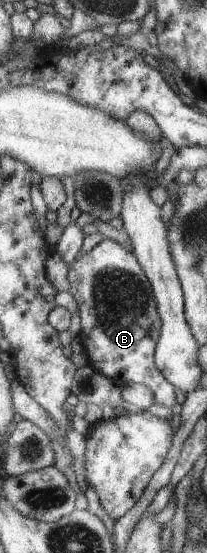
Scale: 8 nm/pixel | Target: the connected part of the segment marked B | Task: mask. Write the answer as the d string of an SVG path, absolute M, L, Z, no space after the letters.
M105 238L91 251L76 257L68 266L69 293L77 304L80 319L78 338L90 359L89 365L112 379L117 386L128 383L145 385L151 390L155 404L171 407L175 403L174 389L160 373L154 362L154 350L160 334L160 317L147 276L143 273L137 258L115 241Z

